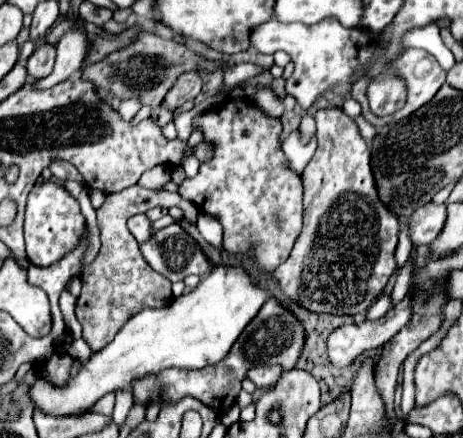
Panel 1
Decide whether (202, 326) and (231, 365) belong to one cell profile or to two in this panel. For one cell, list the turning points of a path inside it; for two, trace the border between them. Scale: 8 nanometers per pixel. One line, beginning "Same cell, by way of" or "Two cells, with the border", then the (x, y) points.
Two cells, with the border (200, 369), (216, 365), (219, 361), (222, 361), (223, 357), (230, 353), (231, 347), (242, 336), (242, 333)

